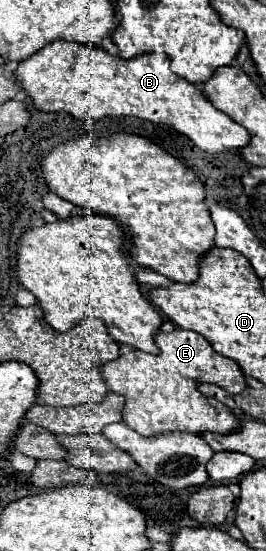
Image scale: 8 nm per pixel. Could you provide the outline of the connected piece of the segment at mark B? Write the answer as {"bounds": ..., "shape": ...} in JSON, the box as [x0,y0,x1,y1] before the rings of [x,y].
{"bounds":[16,40,250,152],"shape":[[[56,40],[54,44],[46,44],[42,52],[30,56],[30,60],[22,60],[16,68],[16,80],[32,98],[34,106],[44,112],[64,110],[76,118],[88,120],[100,120],[104,116],[136,116],[174,128],[206,152],[238,150],[250,140],[250,134],[224,112],[214,108],[198,86],[174,74],[168,56],[162,52],[148,52],[134,60],[124,60],[108,54],[104,48]]]}

